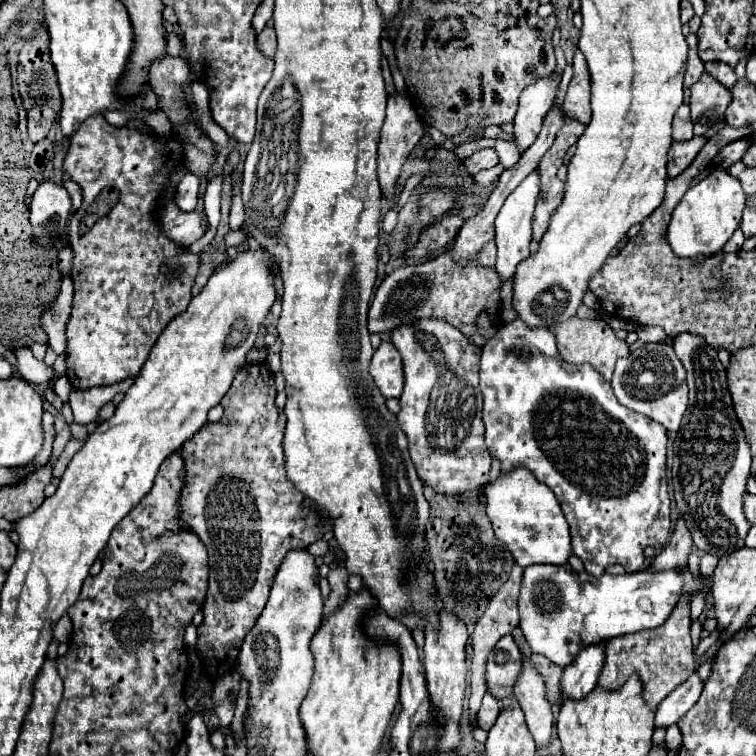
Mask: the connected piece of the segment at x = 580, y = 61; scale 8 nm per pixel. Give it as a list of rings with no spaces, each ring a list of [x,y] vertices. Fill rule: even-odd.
[[[576,49],[574,51],[574,63],[572,63],[574,75],[564,99],[564,113],[584,125],[590,123],[592,111],[590,111],[590,71],[586,65],[584,55]]]

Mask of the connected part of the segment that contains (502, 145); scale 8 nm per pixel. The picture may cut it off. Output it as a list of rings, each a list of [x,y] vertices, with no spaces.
[[[496,139],[496,151],[498,151],[502,165],[508,165],[508,163],[516,165],[518,159],[522,157],[522,151],[518,151],[514,147],[514,143],[508,143],[508,141],[502,141],[502,139]]]

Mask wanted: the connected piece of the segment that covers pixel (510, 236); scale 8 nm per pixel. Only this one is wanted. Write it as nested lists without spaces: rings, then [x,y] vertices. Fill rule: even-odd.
[[[534,171],[532,175],[528,175],[504,201],[498,217],[496,217],[496,245],[498,245],[498,257],[496,257],[496,271],[500,275],[502,281],[514,279],[516,267],[520,261],[530,257],[530,241],[532,241],[532,213],[534,213],[534,205],[538,199],[538,191],[540,191],[540,179],[538,173]]]

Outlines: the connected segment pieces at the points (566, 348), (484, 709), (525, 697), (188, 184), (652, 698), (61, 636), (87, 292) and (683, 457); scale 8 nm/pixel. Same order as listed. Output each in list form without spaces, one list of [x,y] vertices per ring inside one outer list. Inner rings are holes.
[[[568,319],[566,323],[554,323],[554,327],[550,327],[550,331],[556,335],[556,343],[560,343],[560,355],[566,363],[570,365],[592,365],[598,373],[602,373],[602,377],[606,381],[610,381],[614,365],[618,361],[618,357],[628,357],[628,343],[618,339],[612,331],[612,327],[604,321],[596,321],[596,319]]]
[[[486,693],[482,699],[482,705],[480,705],[480,711],[478,711],[478,727],[488,731],[494,725],[498,713],[500,713],[498,699],[494,699],[490,693]]]
[[[522,655],[522,675],[518,677],[518,683],[514,685],[514,697],[518,699],[522,711],[526,713],[526,723],[528,723],[530,733],[534,735],[536,745],[538,747],[546,745],[550,739],[550,733],[552,733],[552,709],[546,699],[546,685],[544,685],[542,675],[538,671],[534,671],[534,667],[530,667],[530,661],[524,655]]]
[[[188,171],[180,181],[180,201],[176,203],[182,211],[194,211],[198,205],[198,197],[200,197],[200,179]]]
[[[682,599],[664,625],[632,635],[622,635],[606,643],[606,663],[600,673],[598,687],[614,691],[622,687],[622,683],[632,673],[638,673],[644,683],[644,699],[652,709],[656,709],[670,691],[674,691],[682,681],[686,681],[694,673],[694,669],[696,667],[690,641],[690,601]]]
[[[64,613],[64,615],[58,619],[56,627],[54,627],[54,637],[58,639],[58,643],[66,643],[66,641],[70,639],[70,635],[72,635],[72,621],[70,621],[70,617]]]
[[[102,114],[94,115],[87,118],[82,127],[78,127],[78,131],[72,135],[70,139],[70,149],[66,153],[66,159],[64,159],[64,171],[82,187],[82,207],[70,217],[70,223],[68,223],[68,237],[70,237],[70,247],[72,247],[72,271],[70,271],[70,277],[74,281],[74,305],[72,305],[72,313],[70,313],[70,319],[68,319],[68,325],[66,325],[66,377],[70,379],[72,387],[74,389],[90,389],[90,387],[100,387],[100,385],[114,385],[126,377],[136,377],[138,371],[142,369],[144,361],[148,359],[150,355],[150,349],[154,347],[156,339],[160,337],[160,333],[164,331],[164,327],[182,311],[186,311],[186,305],[190,303],[192,299],[192,283],[194,283],[194,277],[198,273],[198,255],[192,253],[190,249],[170,241],[166,237],[166,233],[162,231],[160,227],[160,217],[158,217],[158,209],[162,205],[160,197],[164,193],[164,189],[168,187],[170,183],[170,175],[176,167],[180,167],[184,163],[184,143],[180,139],[174,139],[172,137],[160,137],[160,135],[148,135],[148,133],[142,133],[138,129],[128,129],[128,127],[122,127],[122,129],[116,129],[112,127],[110,123],[106,123],[106,120]],[[106,185],[114,185],[120,193],[120,199],[116,203],[116,207],[104,215],[102,219],[98,219],[94,223],[94,227],[86,233],[86,235],[80,235],[80,221],[82,217],[86,215],[86,209],[92,205],[92,201],[98,197],[98,193],[106,187]]]
[[[682,333],[674,339],[674,351],[688,373],[686,381],[690,387],[688,409],[674,441],[674,499],[690,527],[694,545],[702,553],[722,557],[728,549],[744,545],[750,529],[742,509],[750,473],[750,445],[734,413],[726,371],[716,351],[706,345],[704,339],[690,333]],[[720,475],[724,475],[722,483]]]

